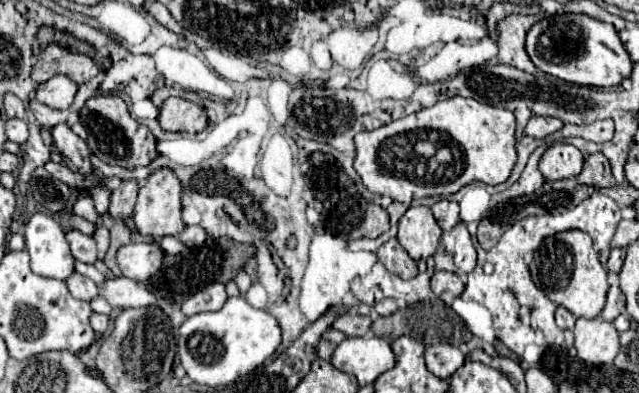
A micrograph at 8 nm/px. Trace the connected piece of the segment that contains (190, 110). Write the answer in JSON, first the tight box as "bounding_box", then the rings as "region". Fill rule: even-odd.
{"bounding_box":[157,97,207,133],"region":[[[169,97],[161,105],[157,121],[161,129],[181,133],[199,133],[207,127],[207,115],[203,107],[179,97]]]}

